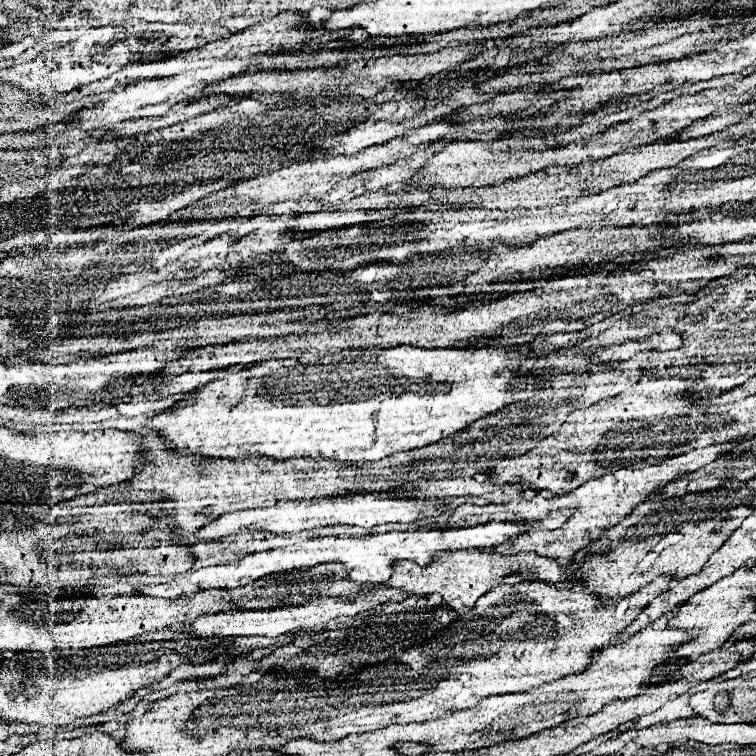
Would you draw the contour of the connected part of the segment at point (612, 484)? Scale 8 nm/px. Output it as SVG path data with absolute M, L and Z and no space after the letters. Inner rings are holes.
M736 439L734 443L724 443L724 445L712 445L712 447L704 447L704 449L694 449L690 453L684 453L684 455L678 455L678 457L670 457L670 459L664 459L662 463L658 463L658 465L636 469L636 471L634 469L620 469L618 475L610 473L610 475L604 475L602 479L590 481L588 485L572 491L572 493L580 495L582 507L580 507L580 511L574 513L574 517L570 521L564 523L564 527L560 527L556 531L546 531L546 529L538 527L538 529L534 529L530 533L520 535L514 541L506 541L506 545L498 545L498 547L492 547L488 551L498 551L498 553L534 551L538 555L552 557L552 559L574 561L574 557L576 557L576 553L580 549L584 549L590 543L594 543L596 539L600 539L600 535L606 529L614 527L620 519L628 517L636 505L648 501L652 495L658 495L666 487L666 483L670 483L670 481L674 481L674 479L678 479L678 477L682 477L686 473L698 471L700 467L712 463L714 459L718 459L724 453L732 453L738 443L742 443L742 439ZM590 489L594 489L594 491L590 491Z

